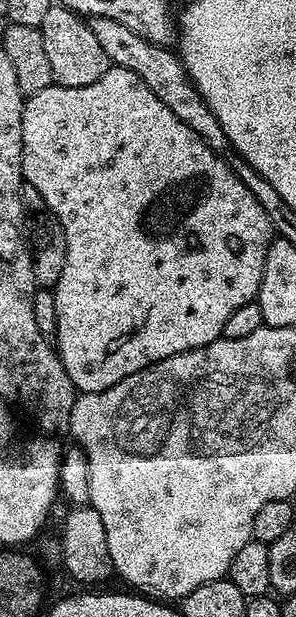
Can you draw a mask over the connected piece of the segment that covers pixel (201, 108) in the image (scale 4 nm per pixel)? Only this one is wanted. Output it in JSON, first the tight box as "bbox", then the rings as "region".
{"bbox":[91,18,232,156],"region":[[[93,18],[91,24],[94,38],[101,43],[111,66],[130,69],[130,73],[138,73],[138,77],[142,77],[147,87],[158,96],[158,101],[169,107],[180,120],[186,121],[186,125],[190,125],[190,129],[194,129],[194,133],[198,133],[198,137],[202,137],[202,141],[206,141],[210,149],[214,149],[222,156],[227,156],[232,151],[230,137],[226,137],[222,125],[218,125],[218,117],[214,117],[210,105],[206,105],[202,93],[198,93],[194,81],[184,68],[184,62],[175,50],[146,41],[146,37],[138,37],[134,29],[126,29],[126,25],[118,25],[118,21],[113,19]]]}

